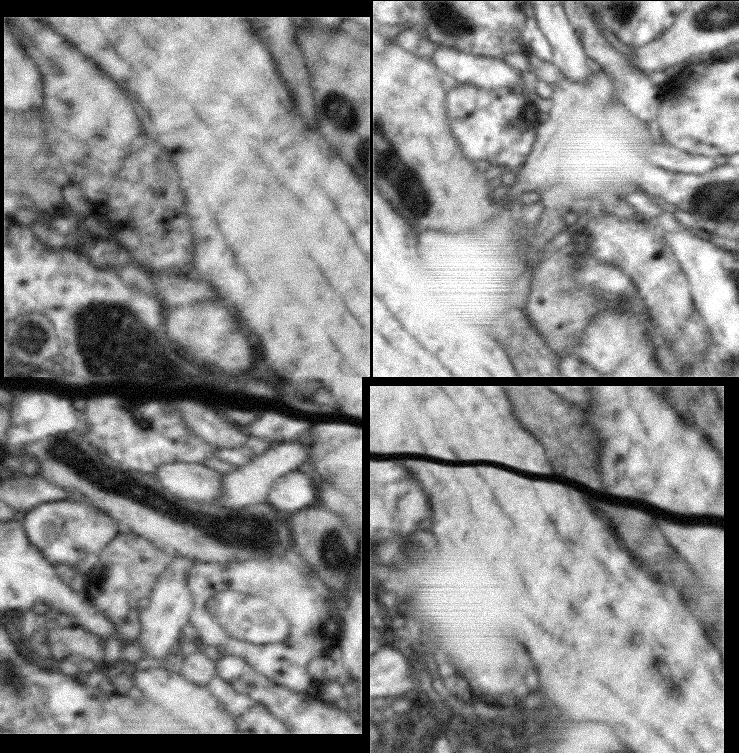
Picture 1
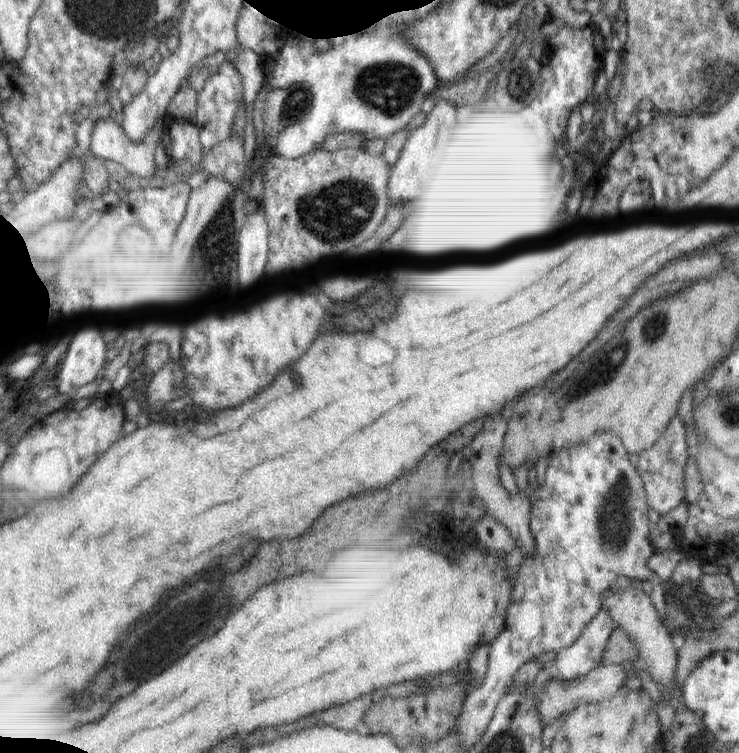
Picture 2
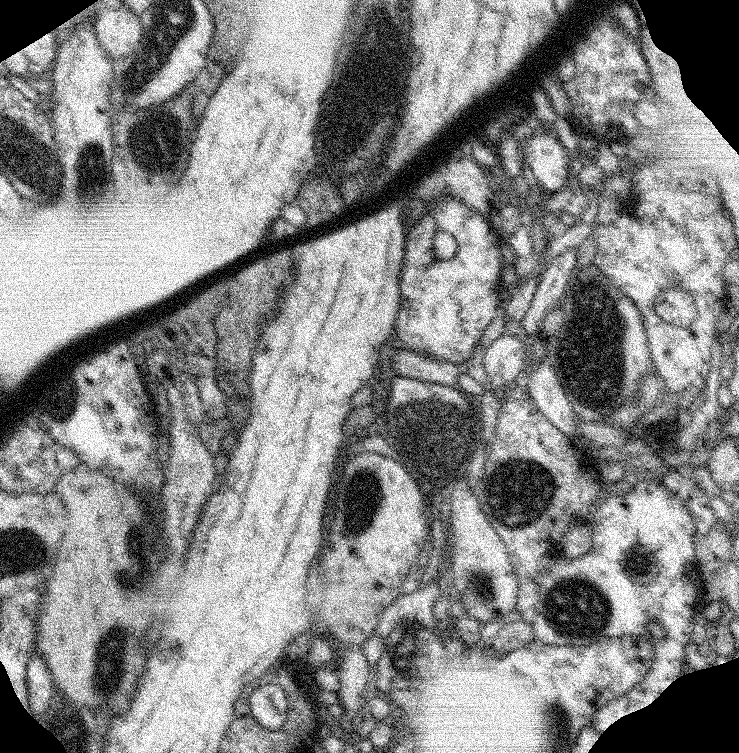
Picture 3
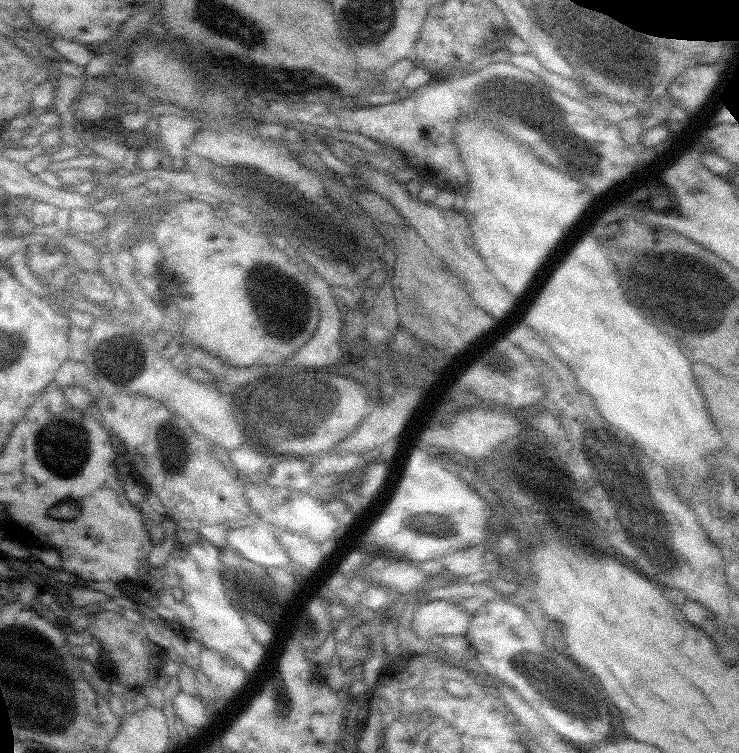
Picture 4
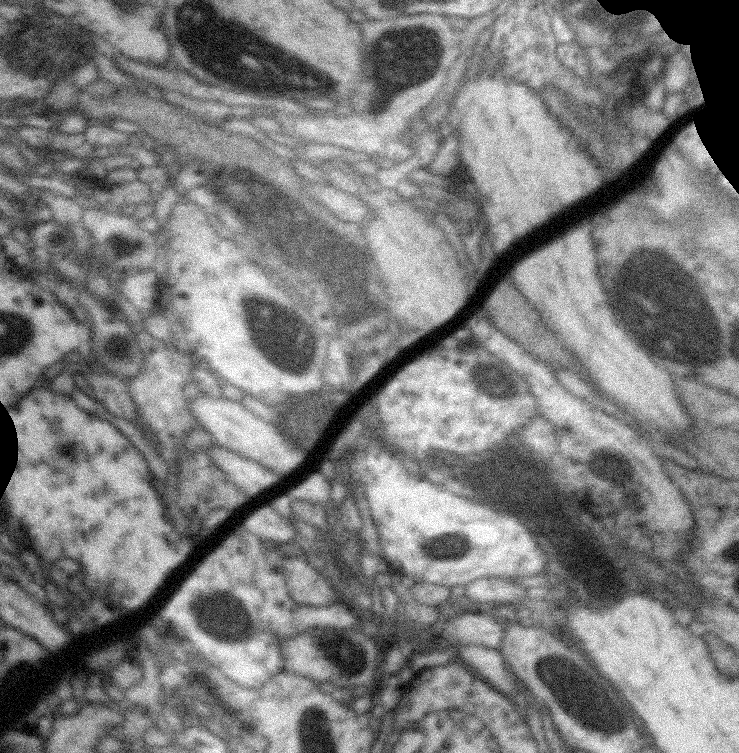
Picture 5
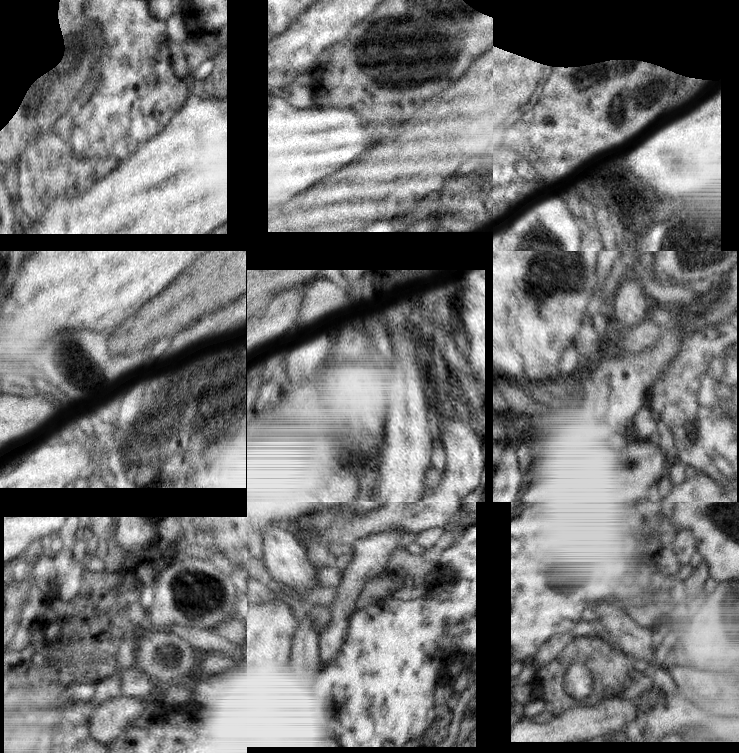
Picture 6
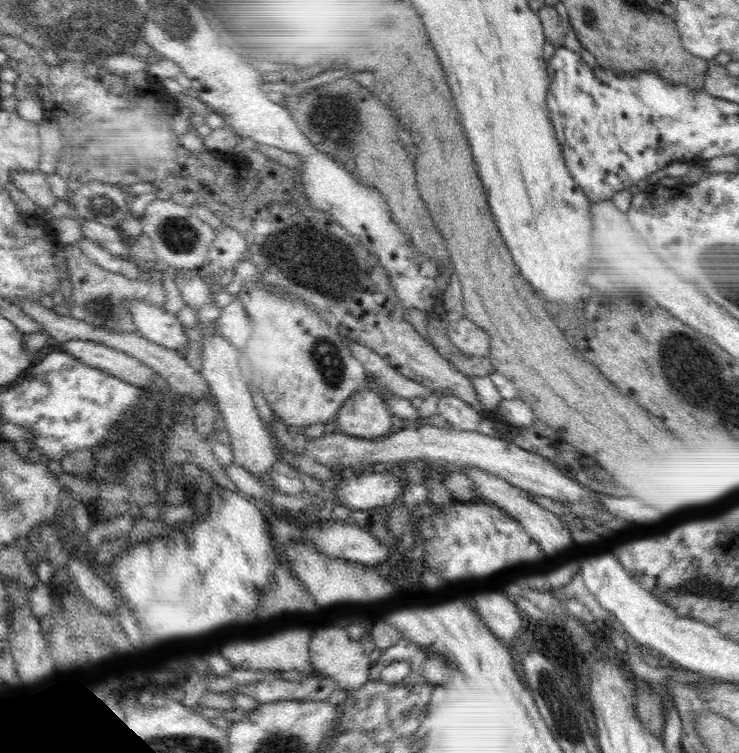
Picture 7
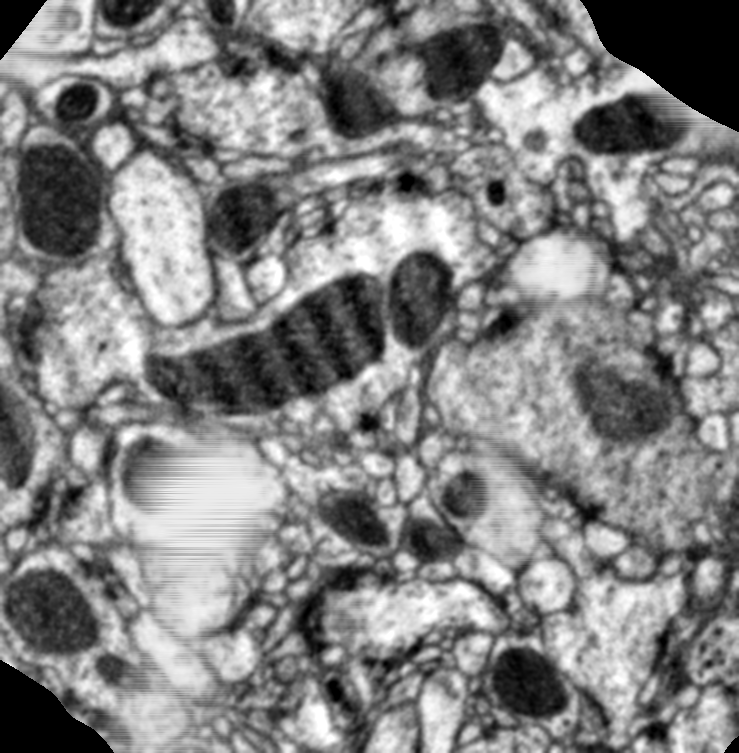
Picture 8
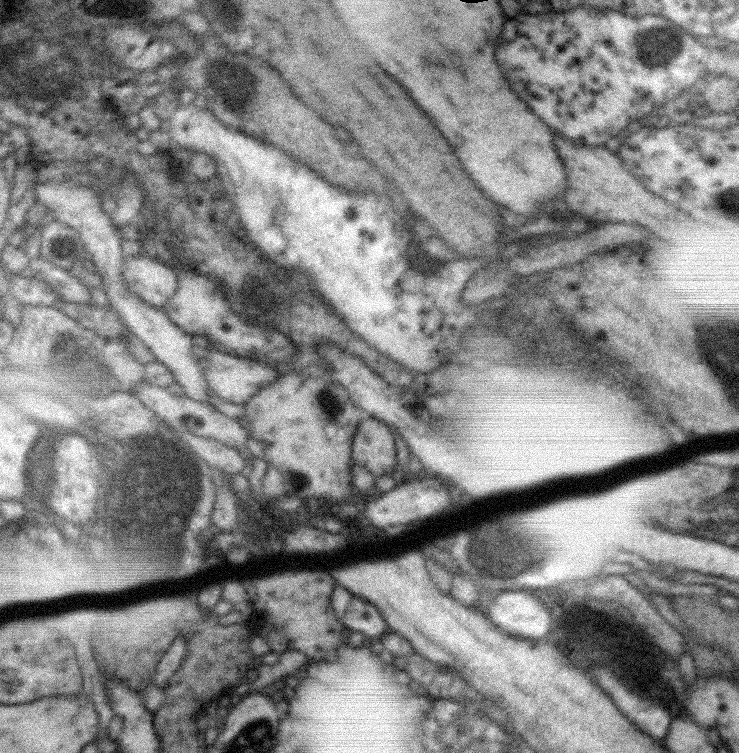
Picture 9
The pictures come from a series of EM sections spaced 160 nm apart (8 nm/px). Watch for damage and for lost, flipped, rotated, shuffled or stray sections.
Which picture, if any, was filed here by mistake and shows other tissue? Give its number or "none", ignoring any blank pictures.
8

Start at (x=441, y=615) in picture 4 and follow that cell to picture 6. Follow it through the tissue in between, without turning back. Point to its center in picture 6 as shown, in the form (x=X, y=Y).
(x=631, y=306)

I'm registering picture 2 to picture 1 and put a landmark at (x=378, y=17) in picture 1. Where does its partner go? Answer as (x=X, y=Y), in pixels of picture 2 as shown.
(x=702, y=395)

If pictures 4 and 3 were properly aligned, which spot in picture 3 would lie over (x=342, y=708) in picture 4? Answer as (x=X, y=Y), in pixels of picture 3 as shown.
(x=638, y=170)

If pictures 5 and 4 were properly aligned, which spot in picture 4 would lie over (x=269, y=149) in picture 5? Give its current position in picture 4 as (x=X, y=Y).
(x=262, y=142)

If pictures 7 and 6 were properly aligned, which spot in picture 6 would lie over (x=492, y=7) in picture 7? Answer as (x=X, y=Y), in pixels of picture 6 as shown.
(x=45, y=269)

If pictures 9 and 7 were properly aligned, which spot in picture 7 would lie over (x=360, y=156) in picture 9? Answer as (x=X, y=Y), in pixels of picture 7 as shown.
(x=415, y=167)

